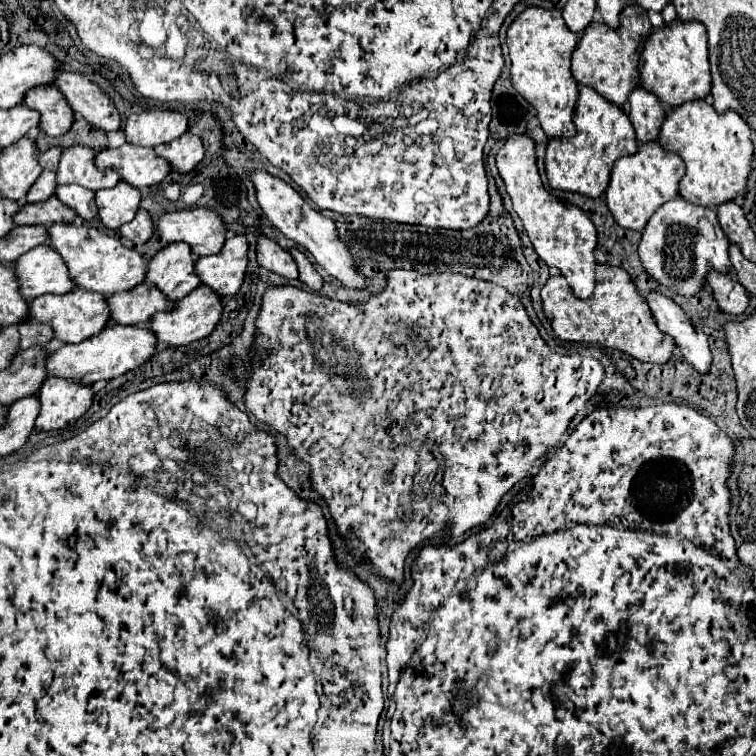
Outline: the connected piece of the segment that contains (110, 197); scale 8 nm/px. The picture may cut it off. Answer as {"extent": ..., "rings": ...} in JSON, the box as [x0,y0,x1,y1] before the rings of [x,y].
{"extent":[95,181,141,229],"rings":[[[119,181],[119,185],[111,189],[97,191],[95,199],[103,225],[109,229],[119,229],[123,223],[129,223],[139,211],[141,193],[137,187]]]}

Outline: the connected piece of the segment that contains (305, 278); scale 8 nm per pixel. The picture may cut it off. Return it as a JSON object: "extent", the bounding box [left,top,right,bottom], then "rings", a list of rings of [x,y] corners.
{"extent":[289,249,323,291],"rings":[[[291,249],[289,253],[291,253],[291,257],[295,259],[295,263],[297,263],[297,267],[299,267],[299,281],[305,283],[311,291],[319,291],[319,289],[323,287],[323,277],[317,273],[315,265],[313,265],[313,263],[307,259],[307,255],[305,255],[303,251],[299,251],[299,249]]]}

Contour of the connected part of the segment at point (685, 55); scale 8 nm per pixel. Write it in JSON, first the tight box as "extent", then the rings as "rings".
{"extent":[639,21,711,107],"rings":[[[675,21],[673,25],[665,25],[649,35],[645,41],[645,49],[639,61],[641,87],[667,107],[679,107],[689,101],[705,99],[711,93],[711,73],[709,73],[709,57],[707,57],[707,33],[701,23],[683,23]]]}

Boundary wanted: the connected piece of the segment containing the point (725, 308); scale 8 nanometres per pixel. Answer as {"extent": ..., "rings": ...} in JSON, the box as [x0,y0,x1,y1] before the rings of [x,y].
{"extent":[707,271,749,315],"rings":[[[713,271],[707,277],[707,285],[713,291],[713,297],[715,297],[721,313],[741,315],[747,309],[749,297],[747,297],[745,289],[731,275],[727,277],[723,273]]]}

